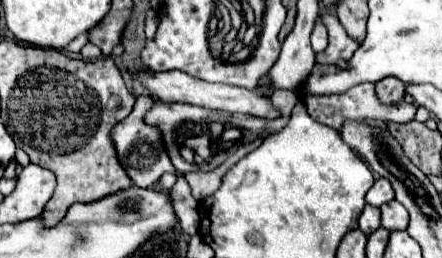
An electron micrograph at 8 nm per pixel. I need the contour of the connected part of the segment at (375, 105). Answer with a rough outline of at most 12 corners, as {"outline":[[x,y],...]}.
{"outline":[[374,85],[304,99],[308,115],[340,131],[344,119],[414,119],[416,105],[384,105]]}

